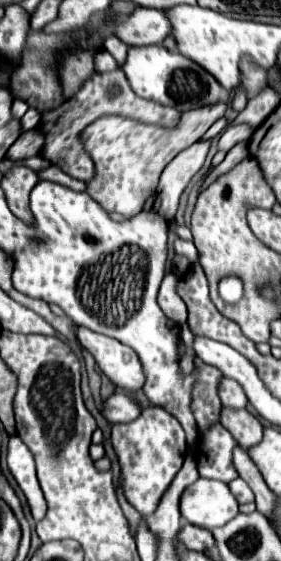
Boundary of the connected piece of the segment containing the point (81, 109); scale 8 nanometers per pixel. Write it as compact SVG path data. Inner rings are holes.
M113 70L113 72L105 72L105 74L93 74L85 86L73 96L69 98L61 108L45 112L41 116L41 130L45 132L45 146L41 150L41 156L45 160L49 160L53 166L59 166L65 174L77 178L77 180L91 180L95 176L95 165L89 154L85 152L85 146L81 142L81 134L85 130L85 126L89 126L91 122L95 122L97 118L101 118L103 114L117 114L117 116L127 116L133 118L137 122L145 122L145 124L161 124L161 126L175 126L175 122L179 122L179 112L175 108L169 106L161 106L157 102L151 100L143 100L139 96L133 94L133 90L129 88L129 82L123 74L123 70ZM117 88L117 94L111 96L109 90Z

